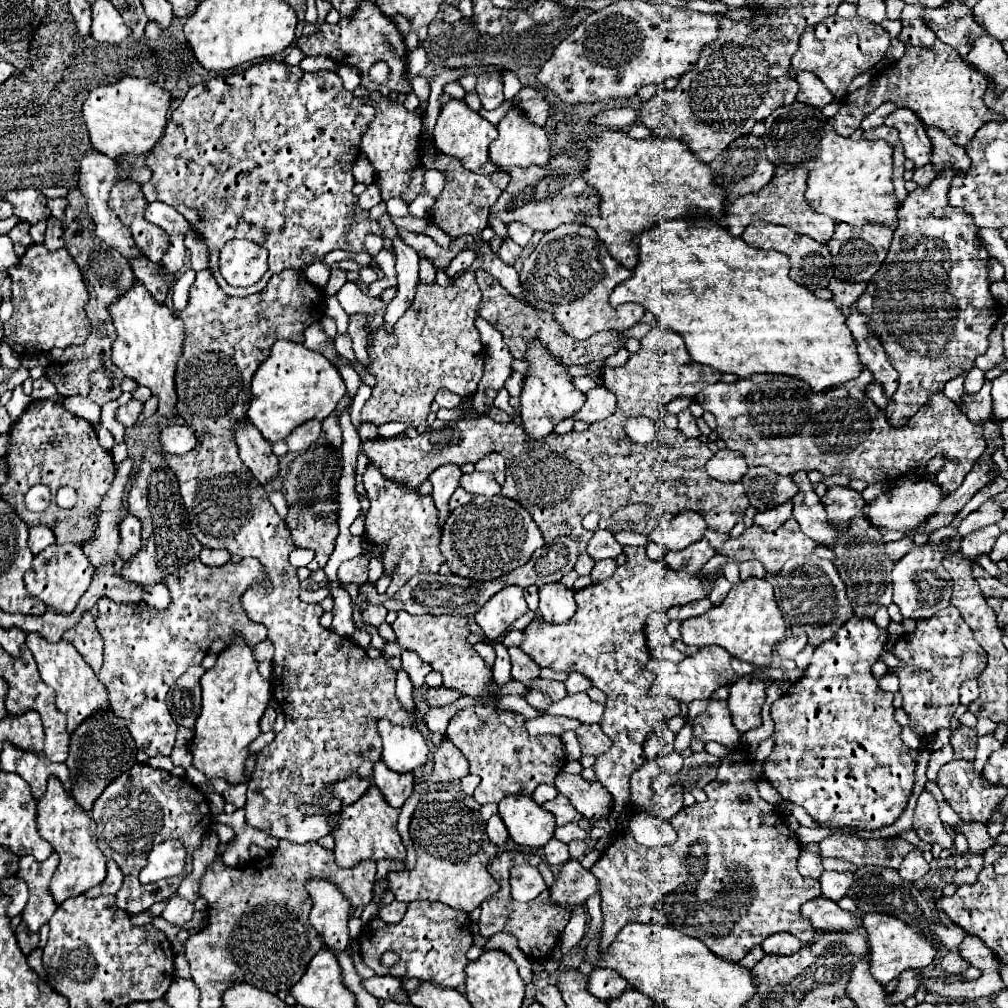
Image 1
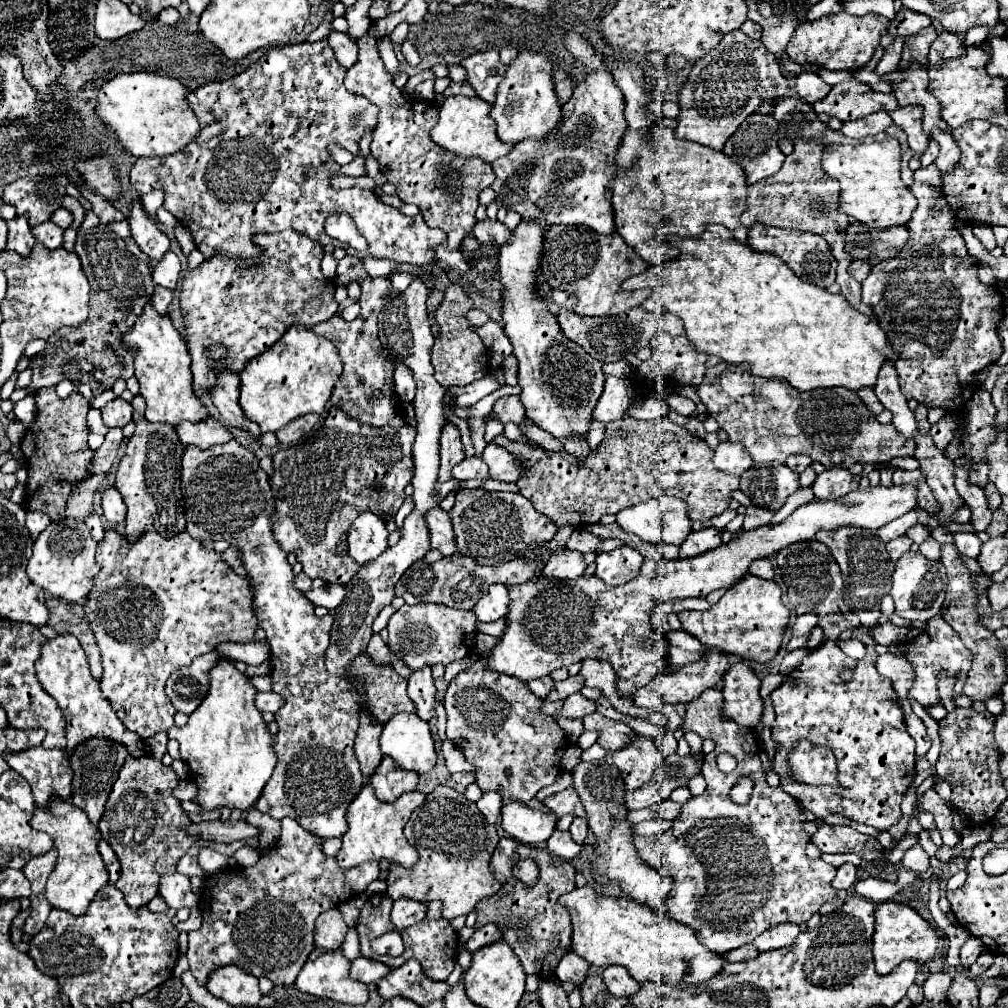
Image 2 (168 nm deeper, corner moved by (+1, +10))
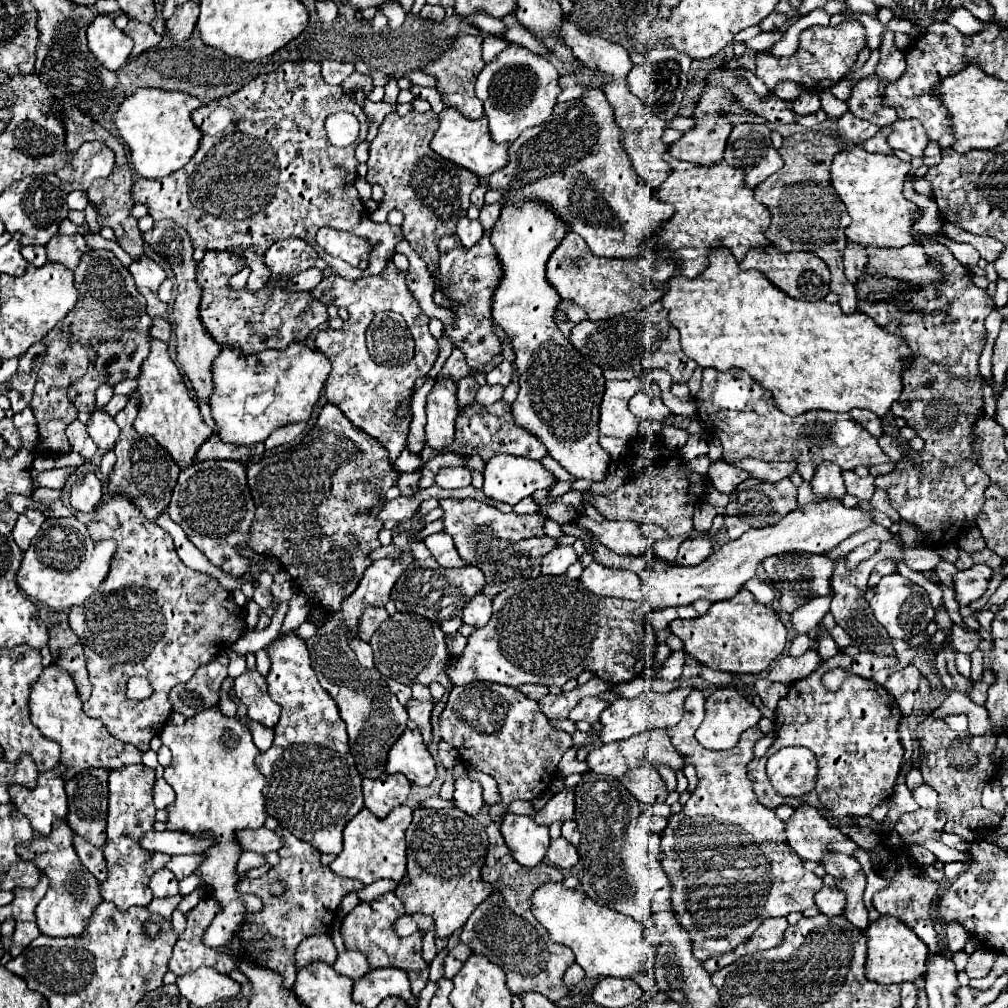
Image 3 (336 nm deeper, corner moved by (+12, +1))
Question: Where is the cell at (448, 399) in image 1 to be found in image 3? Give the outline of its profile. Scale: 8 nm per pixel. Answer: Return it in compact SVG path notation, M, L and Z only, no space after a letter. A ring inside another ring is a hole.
M480 386L476 392L476 402L482 402L484 406L490 406L502 398L502 386Z

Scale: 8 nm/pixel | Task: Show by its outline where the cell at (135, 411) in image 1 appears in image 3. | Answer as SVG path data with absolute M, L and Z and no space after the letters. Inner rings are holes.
M96 410L90 414L90 420L86 424L90 438L98 444L98 448L102 450L110 450L114 446L114 442L120 436L118 424L114 422L114 418L110 414L106 414L104 410Z

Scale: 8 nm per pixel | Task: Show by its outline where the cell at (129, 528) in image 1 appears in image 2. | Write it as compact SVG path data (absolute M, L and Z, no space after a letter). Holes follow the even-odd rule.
M105 487L101 491L101 507L103 507L103 515L109 523L121 525L125 521L127 509L125 509L125 503L115 487Z

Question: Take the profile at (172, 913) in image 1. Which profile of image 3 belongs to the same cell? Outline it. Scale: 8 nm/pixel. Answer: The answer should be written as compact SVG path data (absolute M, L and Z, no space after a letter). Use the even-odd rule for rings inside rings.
M166 868L154 872L148 886L150 886L150 890L152 890L152 894L154 894L156 898L166 898L166 896L178 894L178 880L176 880L176 876L174 876L170 870L166 870Z

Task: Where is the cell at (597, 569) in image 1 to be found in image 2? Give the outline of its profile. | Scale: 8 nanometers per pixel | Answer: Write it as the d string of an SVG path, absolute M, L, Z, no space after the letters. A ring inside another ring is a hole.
M623 545L609 553L599 553L595 563L597 563L595 575L601 581L605 581L607 585L625 585L639 575L643 557L635 549Z

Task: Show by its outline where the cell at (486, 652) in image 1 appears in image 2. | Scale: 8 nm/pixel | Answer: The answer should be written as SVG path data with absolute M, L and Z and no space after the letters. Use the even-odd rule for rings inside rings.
M485 657L469 671L459 673L445 693L447 737L477 765L477 785L483 791L497 791L503 805L533 799L561 771L559 761L567 747L567 735L553 717L541 711L541 703L543 699L533 695L525 681L493 673Z

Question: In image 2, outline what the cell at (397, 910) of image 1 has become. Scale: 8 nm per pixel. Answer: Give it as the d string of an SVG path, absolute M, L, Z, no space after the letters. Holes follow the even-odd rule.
M397 899L393 903L393 911L391 911L391 921L393 925L401 931L405 927L411 927L415 923L419 923L423 917L425 917L425 903L419 903L419 901L409 901L409 899Z

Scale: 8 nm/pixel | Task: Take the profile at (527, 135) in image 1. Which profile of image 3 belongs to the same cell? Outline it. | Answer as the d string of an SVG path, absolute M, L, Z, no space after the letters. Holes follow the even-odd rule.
M508 44L492 64L484 66L476 80L476 96L484 104L494 142L514 142L524 130L542 124L552 114L558 94L560 86L556 66L520 44Z

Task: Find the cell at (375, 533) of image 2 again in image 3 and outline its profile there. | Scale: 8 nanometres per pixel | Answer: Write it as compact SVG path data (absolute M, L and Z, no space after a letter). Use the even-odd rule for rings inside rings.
M390 544L390 546L382 546L382 548L372 550L368 556L370 556L372 560L380 560L380 558L398 558L398 554L400 554L400 550Z

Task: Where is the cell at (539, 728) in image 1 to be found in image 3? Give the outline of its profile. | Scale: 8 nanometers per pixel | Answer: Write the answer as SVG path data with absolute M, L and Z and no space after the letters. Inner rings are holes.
M596 696L582 698L582 700L572 708L572 712L568 714L568 718L570 718L572 722L584 720L584 722L588 722L588 724L594 724L594 722L598 722L600 712L602 712L606 706L608 706L608 702L604 702L604 700L596 698Z

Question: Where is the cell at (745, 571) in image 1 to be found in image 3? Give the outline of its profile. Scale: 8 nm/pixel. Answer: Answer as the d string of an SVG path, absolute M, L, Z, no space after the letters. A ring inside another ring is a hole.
M750 578L750 580L744 584L744 588L750 590L750 592L758 598L758 602L760 602L760 604L766 604L766 606L770 606L772 600L774 600L774 596L776 596L776 592L774 592L768 584L764 584L760 578Z

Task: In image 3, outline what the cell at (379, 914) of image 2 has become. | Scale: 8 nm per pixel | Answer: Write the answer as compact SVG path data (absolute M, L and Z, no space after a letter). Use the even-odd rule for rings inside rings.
M394 892L382 894L372 902L360 902L342 922L342 938L348 950L360 950L364 952L364 956L368 958L370 968L402 968L408 972L410 984L412 984L412 994L418 996L420 990L426 986L428 982L428 974L430 974L430 964L422 958L422 938L424 934L412 934L408 938L398 938L396 934L392 934L392 922L405 914L404 906Z

